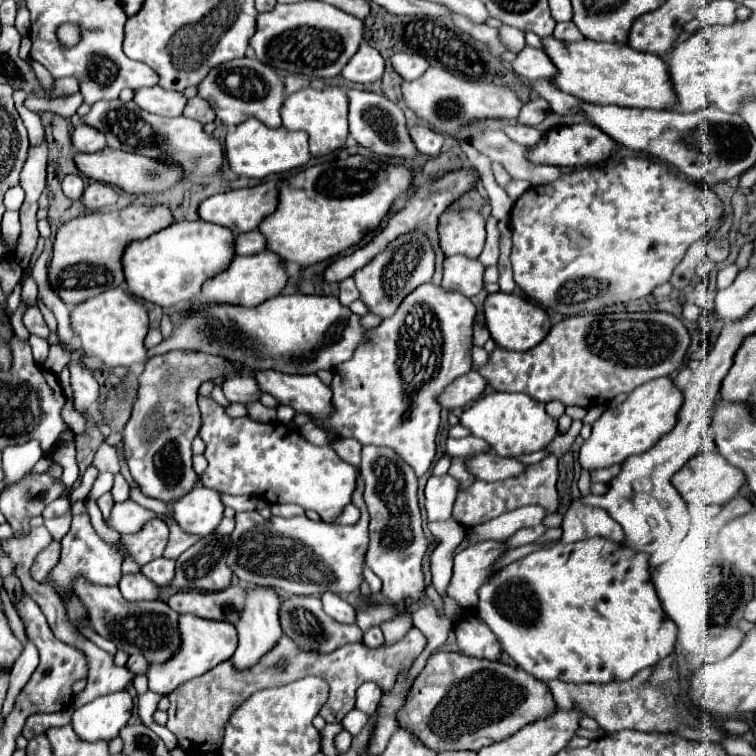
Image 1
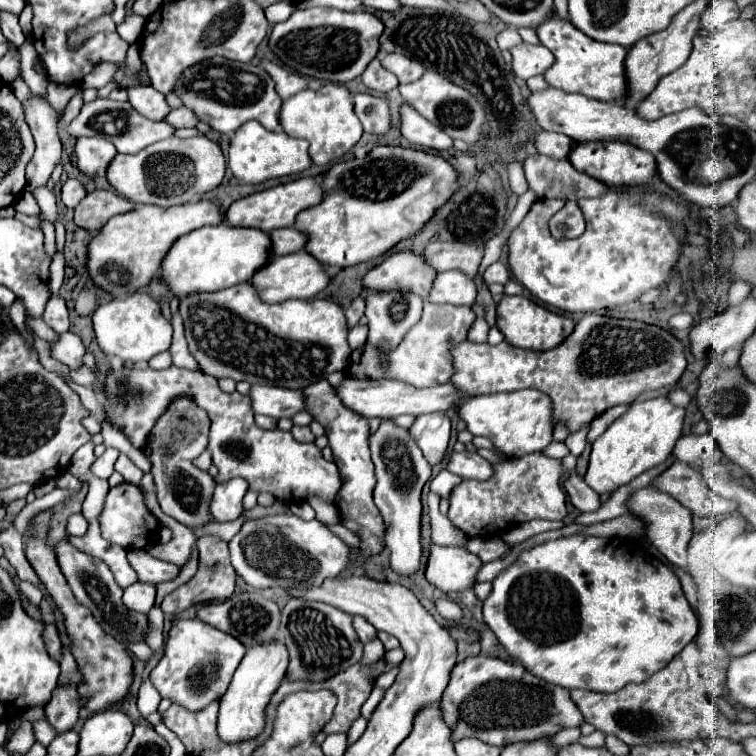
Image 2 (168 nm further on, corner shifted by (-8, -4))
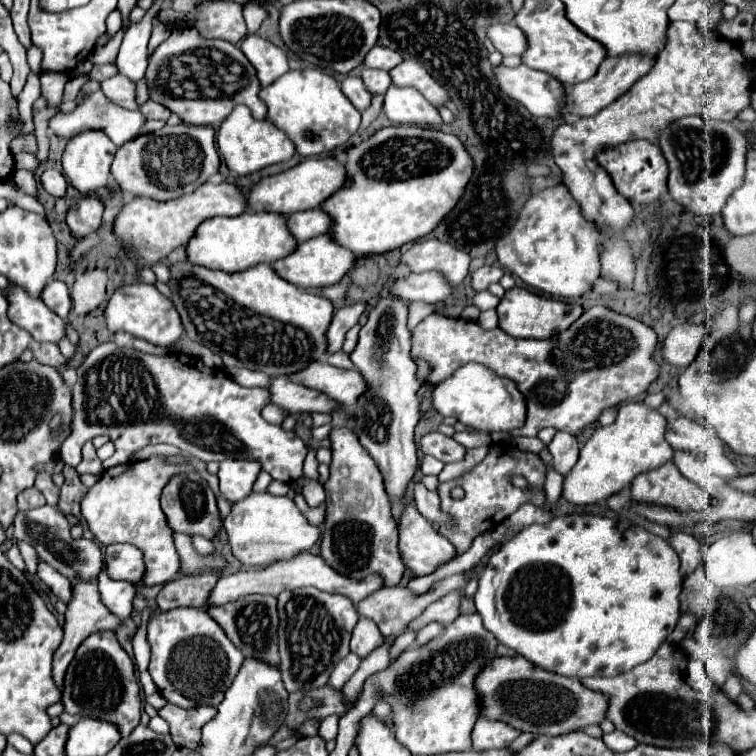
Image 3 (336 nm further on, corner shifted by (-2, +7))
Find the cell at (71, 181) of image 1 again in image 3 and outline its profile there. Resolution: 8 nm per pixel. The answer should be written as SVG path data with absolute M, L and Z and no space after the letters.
M54 168L44 170L44 172L40 174L40 184L42 184L42 188L44 188L48 194L52 194L52 196L56 196L56 198L60 198L60 196L66 194L66 180L64 180L62 172L58 172L58 170L54 170Z

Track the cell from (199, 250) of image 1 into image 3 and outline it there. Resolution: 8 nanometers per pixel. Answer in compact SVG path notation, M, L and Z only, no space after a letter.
M244 212L236 218L210 218L198 226L194 240L188 242L188 260L192 264L204 264L206 268L238 272L252 268L256 264L274 264L276 260L288 256L296 248L296 238L290 234L286 226L286 218L282 214L268 212Z

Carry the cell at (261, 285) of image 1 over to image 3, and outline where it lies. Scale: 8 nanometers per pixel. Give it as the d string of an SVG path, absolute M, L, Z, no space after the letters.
M324 234L324 236L316 236L314 240L306 240L306 242L298 244L290 256L274 262L272 266L278 272L278 276L282 276L284 280L288 280L296 286L324 288L324 286L338 284L344 278L344 274L356 266L356 260L358 260L358 256L352 250L334 242L334 238L330 234Z

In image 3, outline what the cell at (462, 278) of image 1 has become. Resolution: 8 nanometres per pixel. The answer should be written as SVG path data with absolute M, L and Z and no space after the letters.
M424 272L424 274L408 274L404 278L394 278L390 294L406 302L420 300L428 304L440 304L452 294L452 288L446 288L446 280L442 280L436 272Z

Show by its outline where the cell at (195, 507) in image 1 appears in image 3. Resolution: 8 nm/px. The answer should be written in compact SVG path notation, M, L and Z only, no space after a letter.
M224 460L220 462L220 492L230 500L238 502L252 492L262 464L258 460Z

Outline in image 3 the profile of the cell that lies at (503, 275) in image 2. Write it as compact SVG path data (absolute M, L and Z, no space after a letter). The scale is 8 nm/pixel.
M498 264L482 266L482 268L478 268L478 270L472 272L472 288L474 288L476 292L482 292L482 290L486 290L492 282L498 282L502 276L504 276L504 270L502 270Z

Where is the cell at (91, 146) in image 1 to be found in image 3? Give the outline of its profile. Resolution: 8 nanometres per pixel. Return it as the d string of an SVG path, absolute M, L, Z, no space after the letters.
M84 132L68 140L62 156L62 168L68 184L80 194L94 194L110 178L110 164L116 156L114 146L102 132Z

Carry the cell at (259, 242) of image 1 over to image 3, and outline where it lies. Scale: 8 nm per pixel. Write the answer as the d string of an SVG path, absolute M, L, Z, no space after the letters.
M322 208L302 210L302 212L294 212L288 216L288 228L298 242L304 242L304 240L330 232L332 218Z

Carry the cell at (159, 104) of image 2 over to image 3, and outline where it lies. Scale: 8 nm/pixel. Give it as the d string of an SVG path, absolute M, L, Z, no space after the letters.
M118 74L114 78L108 78L108 80L102 80L100 82L100 90L116 106L122 106L126 110L138 108L138 104L136 104L136 84L130 82L122 74Z

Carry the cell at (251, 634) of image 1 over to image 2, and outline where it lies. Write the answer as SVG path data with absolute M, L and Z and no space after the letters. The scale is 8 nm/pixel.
M270 641L270 643L260 643L248 649L244 655L242 663L238 665L234 679L220 699L220 713L218 713L218 735L228 741L244 741L250 737L256 737L264 729L264 707L270 701L270 695L276 691L280 685L286 669L288 669L288 649L284 647L282 641Z

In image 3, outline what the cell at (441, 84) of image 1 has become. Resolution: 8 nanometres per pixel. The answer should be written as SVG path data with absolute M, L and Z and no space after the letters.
M416 60L400 62L396 68L390 70L390 78L392 78L394 86L412 86L412 88L416 88L434 106L450 102L448 92L444 92L444 88Z

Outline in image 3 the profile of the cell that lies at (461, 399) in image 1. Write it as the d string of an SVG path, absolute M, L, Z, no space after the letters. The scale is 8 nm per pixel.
M322 360L310 362L306 368L286 378L294 384L326 392L330 398L342 402L344 406L354 406L354 400L358 400L362 388L366 388L362 376L358 376L356 370L334 368Z

